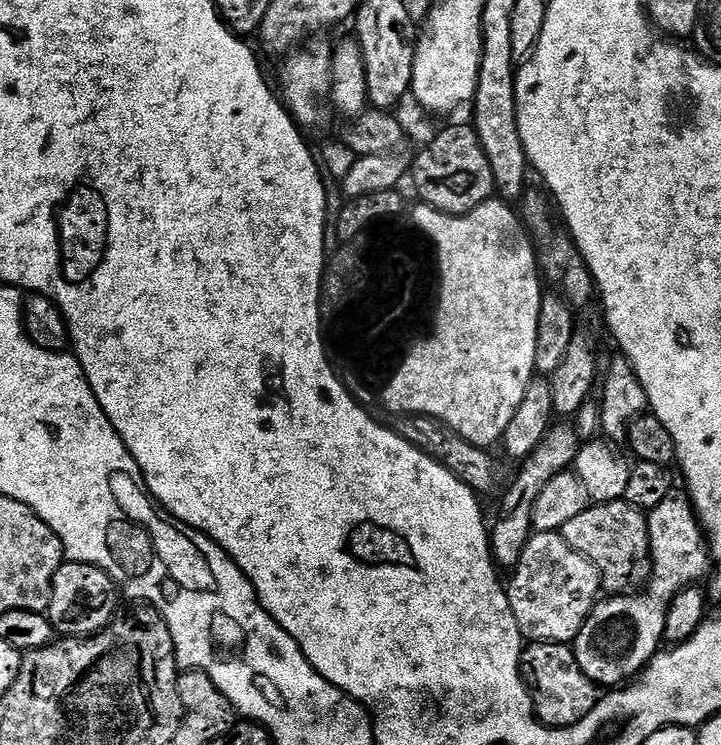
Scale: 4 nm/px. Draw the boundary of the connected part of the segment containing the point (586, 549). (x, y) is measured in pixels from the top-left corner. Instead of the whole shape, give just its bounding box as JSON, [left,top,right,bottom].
[559,499,652,594]

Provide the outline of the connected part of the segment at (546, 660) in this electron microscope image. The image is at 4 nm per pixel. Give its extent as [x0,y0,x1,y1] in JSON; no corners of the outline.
[520,643,597,729]

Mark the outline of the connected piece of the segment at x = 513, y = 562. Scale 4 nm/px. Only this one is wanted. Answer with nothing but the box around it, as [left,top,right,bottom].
[488,422,578,569]

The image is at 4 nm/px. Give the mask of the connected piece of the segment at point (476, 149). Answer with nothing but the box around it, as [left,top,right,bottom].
[410,123,496,216]

